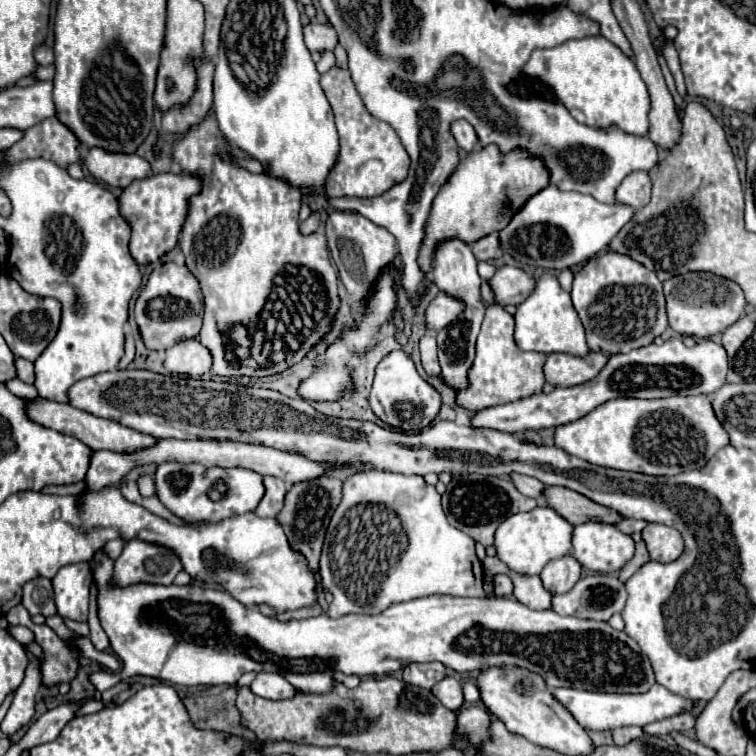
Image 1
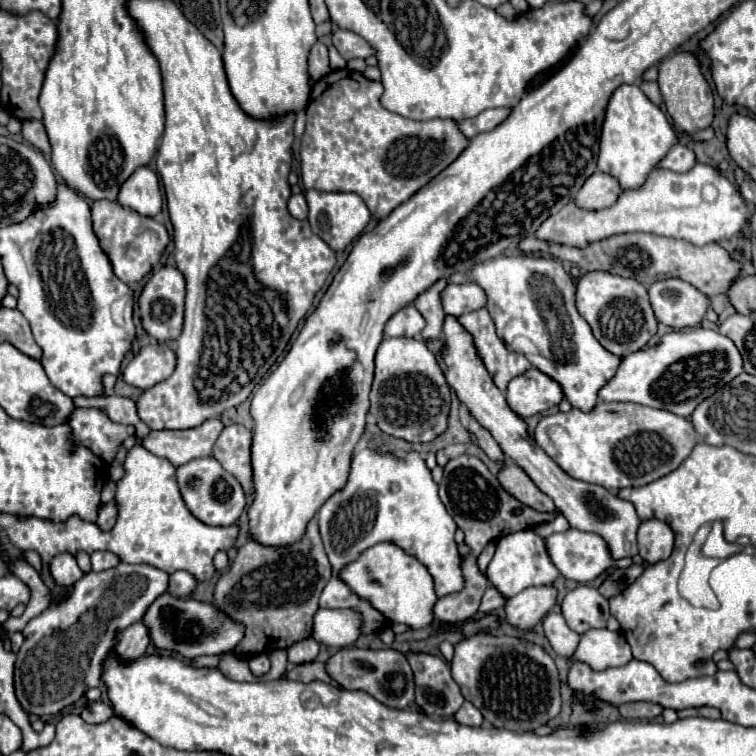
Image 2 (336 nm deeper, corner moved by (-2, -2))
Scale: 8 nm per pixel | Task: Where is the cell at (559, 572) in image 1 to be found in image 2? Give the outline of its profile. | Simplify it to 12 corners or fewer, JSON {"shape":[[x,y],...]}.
{"shape":[[529,587],[505,603],[505,621],[531,631],[555,605],[555,587]]}

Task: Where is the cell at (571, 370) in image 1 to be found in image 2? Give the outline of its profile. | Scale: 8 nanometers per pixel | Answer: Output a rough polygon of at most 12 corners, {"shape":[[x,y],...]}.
{"shape":[[531,367],[507,385],[509,409],[527,419],[559,405],[563,391]]}

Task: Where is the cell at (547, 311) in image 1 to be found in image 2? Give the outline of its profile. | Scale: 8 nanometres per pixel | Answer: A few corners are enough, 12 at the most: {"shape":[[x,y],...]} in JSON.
{"shape":[[555,259],[471,269],[508,350],[591,411],[621,359]]}

